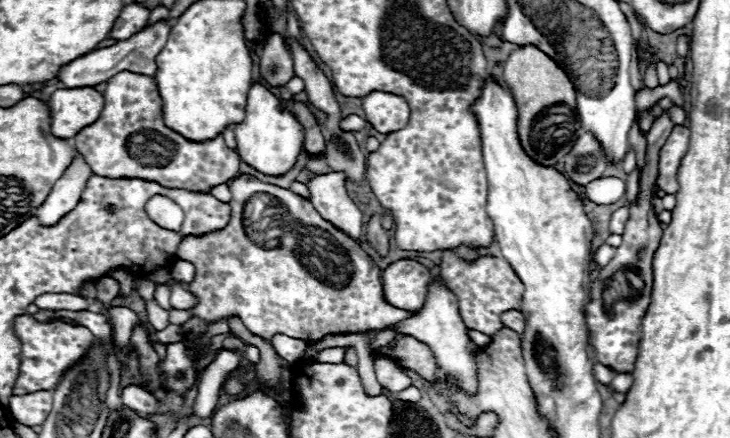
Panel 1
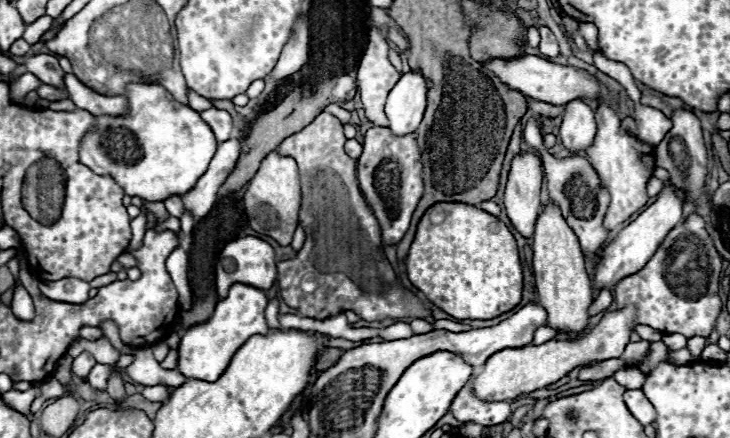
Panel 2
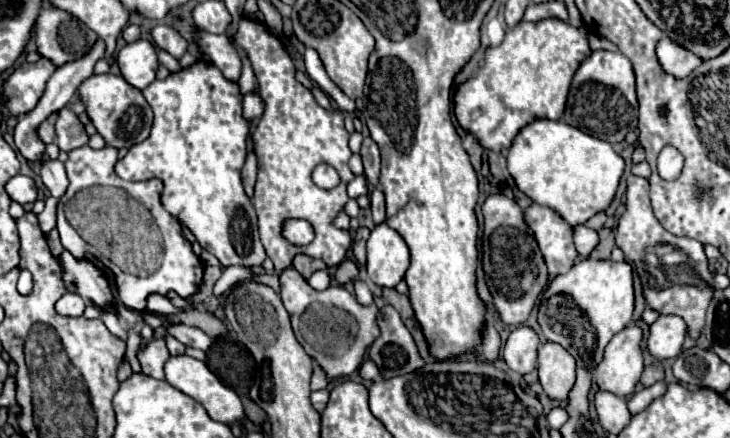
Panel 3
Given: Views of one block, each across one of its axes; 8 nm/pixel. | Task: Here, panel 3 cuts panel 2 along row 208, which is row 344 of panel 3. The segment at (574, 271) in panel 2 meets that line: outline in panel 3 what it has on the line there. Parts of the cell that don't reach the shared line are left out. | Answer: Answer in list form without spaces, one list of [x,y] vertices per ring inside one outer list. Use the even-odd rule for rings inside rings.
[[[546,342],[538,348],[538,370],[544,392],[554,400],[564,402],[570,388],[574,386],[574,358],[560,344]]]

